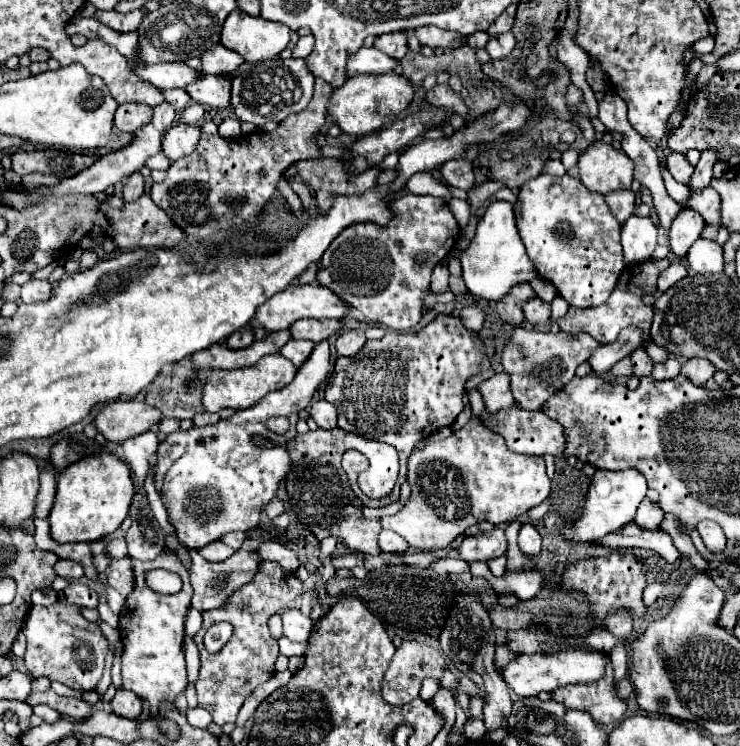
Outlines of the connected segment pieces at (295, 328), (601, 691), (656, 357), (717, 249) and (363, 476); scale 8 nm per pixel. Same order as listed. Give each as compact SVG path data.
M298 320L288 330L294 340L320 342L324 338L330 338L336 330L340 330L340 326L340 320Z
M606 666L606 678L594 686L562 686L552 692L554 700L570 710L586 710L600 726L624 720L626 702L616 696L612 686L612 666Z
M648 342L648 344L646 344L646 352L648 352L648 356L650 356L654 362L664 362L664 360L668 358L668 350L662 348L662 346L658 346L656 342Z
M700 238L694 242L694 246L686 254L688 266L696 274L720 274L724 272L724 258L722 258L722 246L716 242Z
M360 448L360 452L370 460L370 468L366 472L360 472L360 490L370 498L388 496L398 478L398 452L394 448Z

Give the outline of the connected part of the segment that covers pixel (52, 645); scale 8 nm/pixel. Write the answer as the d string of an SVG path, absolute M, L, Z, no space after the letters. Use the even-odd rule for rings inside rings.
M56 602L48 608L32 606L22 628L26 632L26 654L24 664L34 678L46 676L58 680L72 690L94 690L104 672L104 658L108 640L94 622L80 616L80 608Z

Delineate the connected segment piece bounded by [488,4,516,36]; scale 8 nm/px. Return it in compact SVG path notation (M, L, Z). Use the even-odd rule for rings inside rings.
M510 4L488 28L488 34L490 36L496 36L496 34L502 34L502 32L508 32L512 28L512 22L514 22L514 14L516 14L516 4Z

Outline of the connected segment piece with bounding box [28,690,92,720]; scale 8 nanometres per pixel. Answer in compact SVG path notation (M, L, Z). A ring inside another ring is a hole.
M46 690L46 692L32 692L28 696L28 704L46 704L50 708L54 708L56 712L60 712L62 716L70 716L74 720L86 718L92 712L92 706L80 698L66 698L66 696L58 696L54 690Z

